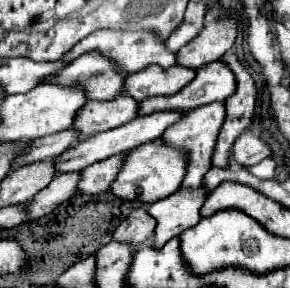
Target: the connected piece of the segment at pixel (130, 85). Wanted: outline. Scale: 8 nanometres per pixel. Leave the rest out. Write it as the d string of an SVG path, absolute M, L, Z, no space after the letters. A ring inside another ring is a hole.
M148 66L146 70L140 70L138 74L130 74L124 78L122 96L130 96L136 102L150 96L170 96L180 92L194 76L196 72L184 66Z

